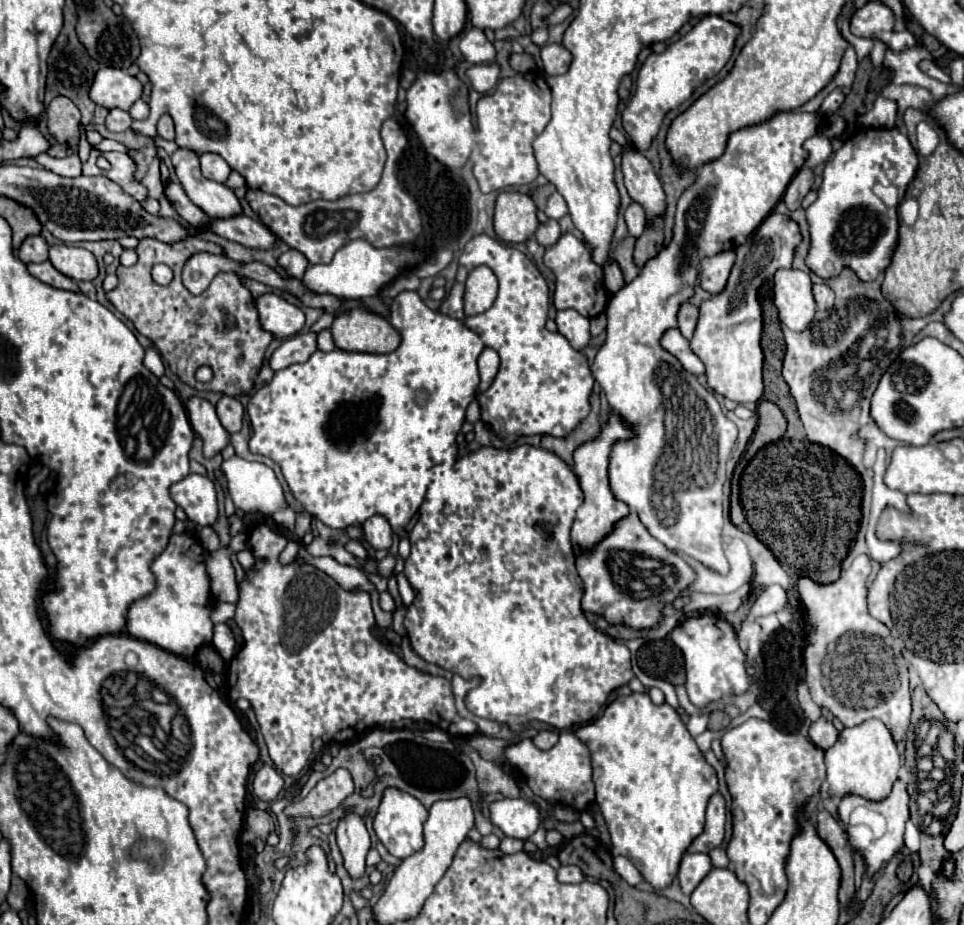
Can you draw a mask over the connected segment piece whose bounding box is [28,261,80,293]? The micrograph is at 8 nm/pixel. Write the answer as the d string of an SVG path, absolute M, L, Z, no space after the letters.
M50 261L30 263L30 265L28 265L28 273L34 275L36 279L40 279L42 283L52 285L52 287L56 287L56 289L66 289L66 291L76 291L76 293L80 291L80 289L78 289L78 283L76 283L74 279L62 275L60 271L56 271Z

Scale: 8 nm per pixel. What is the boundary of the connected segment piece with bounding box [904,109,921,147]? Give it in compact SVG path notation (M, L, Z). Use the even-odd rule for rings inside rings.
M908 109L904 113L904 123L906 123L906 129L908 129L908 137L910 137L914 147L916 146L916 124L921 120L918 116L921 117L921 112L914 109Z

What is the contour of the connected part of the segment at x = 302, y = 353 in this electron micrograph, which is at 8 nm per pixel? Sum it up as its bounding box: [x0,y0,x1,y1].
[270,333,316,371]

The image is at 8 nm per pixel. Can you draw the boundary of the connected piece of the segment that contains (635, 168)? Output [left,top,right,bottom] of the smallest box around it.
[610,127,666,223]

